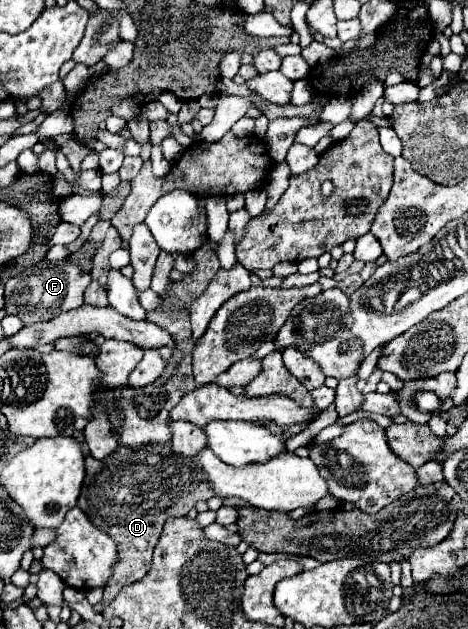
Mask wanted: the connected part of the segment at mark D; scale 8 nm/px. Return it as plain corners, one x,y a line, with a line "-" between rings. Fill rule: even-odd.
153,443
137,449
119,447
113,455
101,461
89,455
85,467
87,475
79,497
79,509
85,511
95,527
105,531
119,545
113,579
105,585
103,601
93,607
95,613
101,613
123,587
147,575
165,519
169,515
187,515
197,501
207,501
215,493
201,473
199,463
193,457
179,457
171,451
169,443

